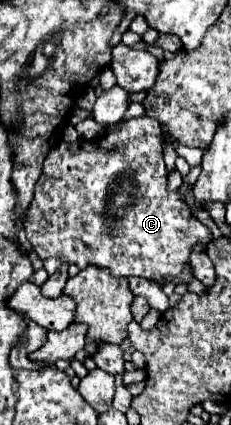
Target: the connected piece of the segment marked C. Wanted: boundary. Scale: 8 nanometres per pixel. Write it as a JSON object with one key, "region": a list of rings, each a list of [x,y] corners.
{"region":[[[132,118],[120,126],[118,132],[106,134],[96,142],[76,140],[72,144],[58,140],[48,152],[42,176],[34,188],[34,200],[26,212],[24,228],[34,252],[44,262],[44,270],[52,274],[62,262],[76,264],[80,270],[86,266],[106,268],[114,278],[154,278],[174,274],[184,282],[192,278],[188,268],[190,248],[194,244],[212,242],[210,230],[198,222],[188,204],[178,192],[168,192],[168,176],[162,160],[162,132],[154,120]]]}

